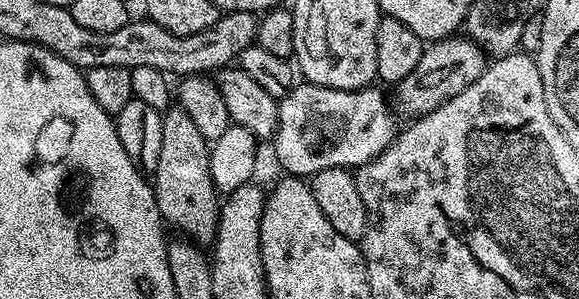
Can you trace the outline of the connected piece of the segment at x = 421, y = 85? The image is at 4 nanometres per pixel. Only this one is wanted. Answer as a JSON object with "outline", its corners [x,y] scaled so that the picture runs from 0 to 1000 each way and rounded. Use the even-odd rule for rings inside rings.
{"outline":[[[779,117],[760,137],[741,140],[729,167],[725,211],[718,211],[715,234],[696,271],[687,274],[679,301],[679,348],[696,395],[731,391],[734,378],[753,371],[753,358],[774,344],[774,331],[794,318],[801,291],[815,291],[815,278],[822,278],[822,264],[836,251],[841,214],[839,167],[803,117]]]}

